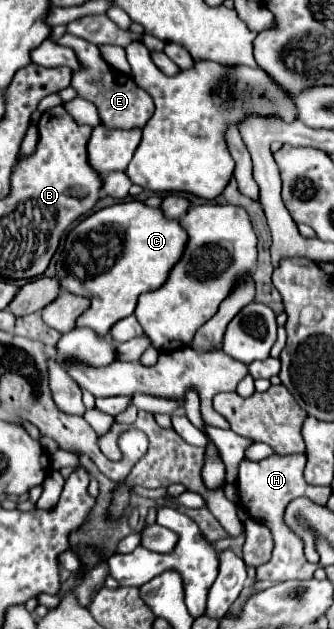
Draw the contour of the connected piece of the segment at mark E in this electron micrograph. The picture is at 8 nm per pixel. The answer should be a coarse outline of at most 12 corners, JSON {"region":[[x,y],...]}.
{"region":[[65,33],[83,69],[71,87],[97,105],[103,125],[143,127],[151,95],[107,65],[97,45]]}

